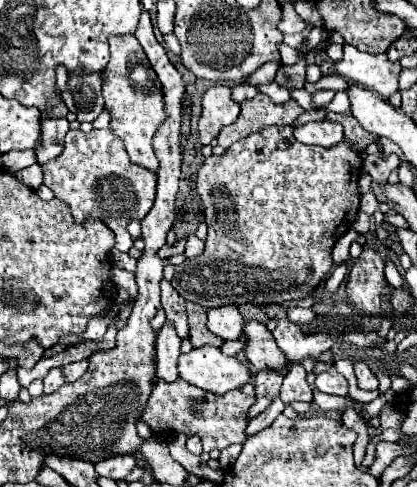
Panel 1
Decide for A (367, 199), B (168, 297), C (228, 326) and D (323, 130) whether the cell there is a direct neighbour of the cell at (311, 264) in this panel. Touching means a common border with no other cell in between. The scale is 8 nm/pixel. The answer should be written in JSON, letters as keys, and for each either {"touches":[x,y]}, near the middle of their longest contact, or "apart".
{"A":{"touches":[359,202]},"B":{"touches":[177,291]},"C":{"touches":[222,305]},"D":{"touches":[315,145]}}

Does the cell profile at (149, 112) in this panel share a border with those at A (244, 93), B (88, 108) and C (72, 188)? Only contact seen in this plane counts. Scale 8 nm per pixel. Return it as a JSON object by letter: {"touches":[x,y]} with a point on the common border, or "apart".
{"A":"apart","B":{"touches":[101,90]},"C":{"touches":[128,154]}}

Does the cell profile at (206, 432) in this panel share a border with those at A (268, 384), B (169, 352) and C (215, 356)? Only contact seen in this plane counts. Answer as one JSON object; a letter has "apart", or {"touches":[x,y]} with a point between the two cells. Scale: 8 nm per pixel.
{"A":{"touches":[248,409]},"B":{"touches":[168,382]},"C":{"touches":[206,390]}}

